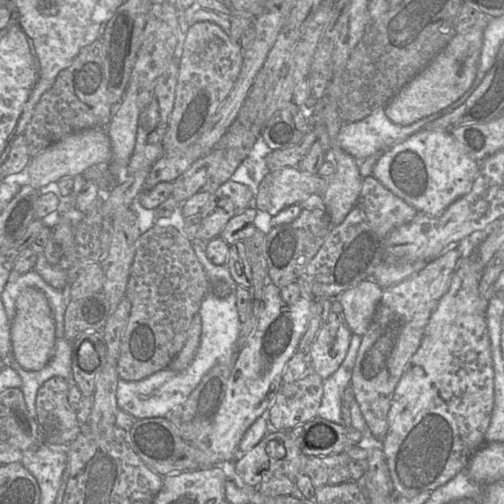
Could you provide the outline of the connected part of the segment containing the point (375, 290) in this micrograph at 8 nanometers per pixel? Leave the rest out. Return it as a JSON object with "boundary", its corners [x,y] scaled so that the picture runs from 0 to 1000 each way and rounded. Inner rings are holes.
{"boundary":[[[720,556],[671,587],[683,641],[698,663],[720,667],[726,661],[758,581],[760,571],[742,556]]]}

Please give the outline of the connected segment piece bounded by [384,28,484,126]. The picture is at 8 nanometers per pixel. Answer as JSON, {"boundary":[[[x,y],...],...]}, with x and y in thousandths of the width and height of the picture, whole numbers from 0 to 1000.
{"boundary":[[[933,56],[897,73],[885,93],[762,212],[784,246],[806,250],[891,210],[937,171],[958,89],[960,58]]]}

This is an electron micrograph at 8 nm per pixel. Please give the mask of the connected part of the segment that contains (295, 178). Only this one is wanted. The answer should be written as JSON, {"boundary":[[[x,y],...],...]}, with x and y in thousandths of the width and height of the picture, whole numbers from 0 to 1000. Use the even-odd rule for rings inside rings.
{"boundary":[[[589,331],[538,335],[512,367],[504,411],[546,429],[563,413],[593,405],[619,385],[641,387],[653,355],[601,341]]]}

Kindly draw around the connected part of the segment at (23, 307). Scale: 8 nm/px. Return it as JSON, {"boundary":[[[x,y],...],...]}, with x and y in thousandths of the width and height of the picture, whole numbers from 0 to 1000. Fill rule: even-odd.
{"boundary":[[[52,571],[32,593],[32,619],[24,649],[24,702],[52,734],[81,734],[105,708],[111,679],[111,643],[99,603],[87,581]]]}

